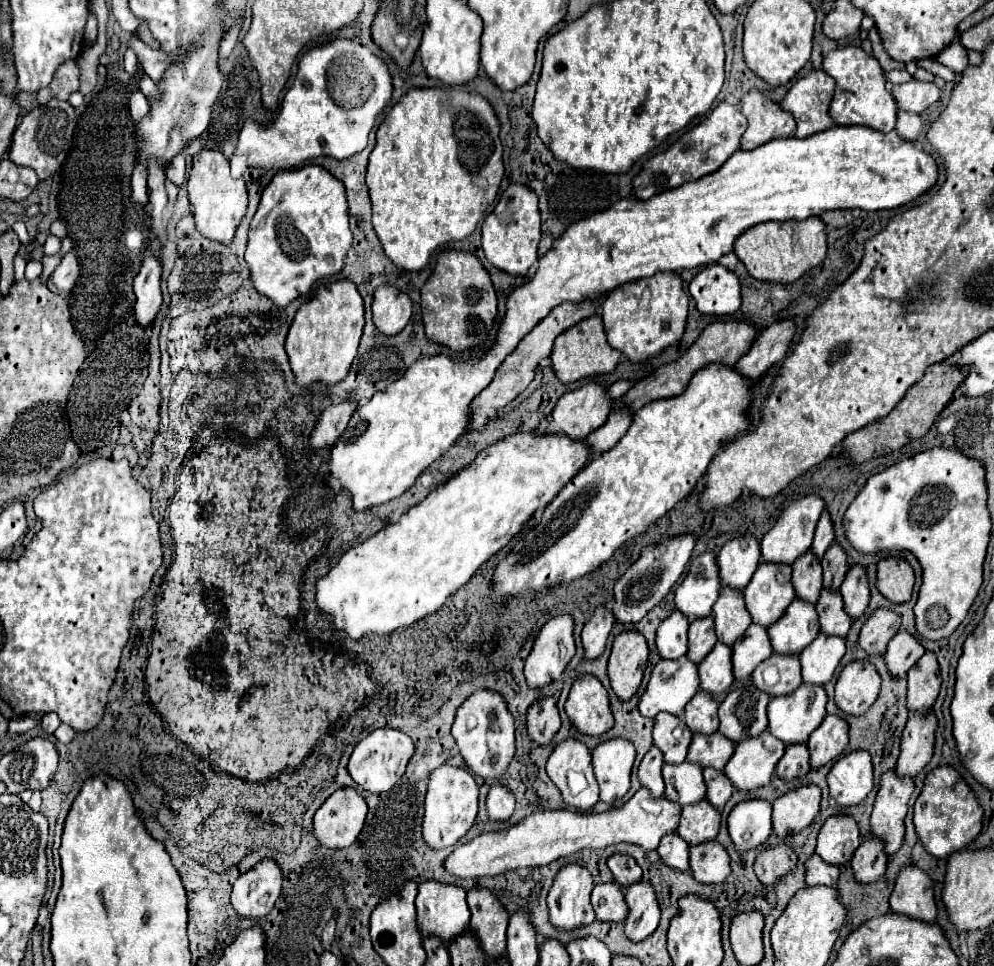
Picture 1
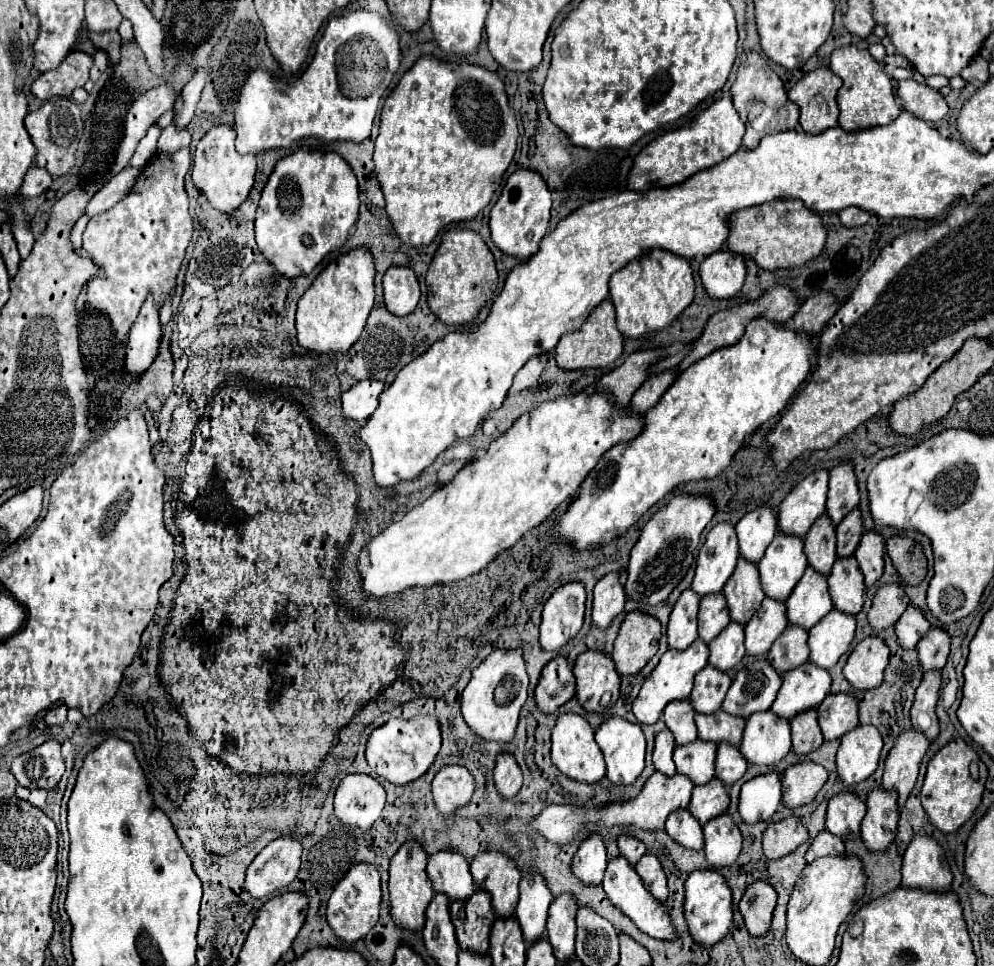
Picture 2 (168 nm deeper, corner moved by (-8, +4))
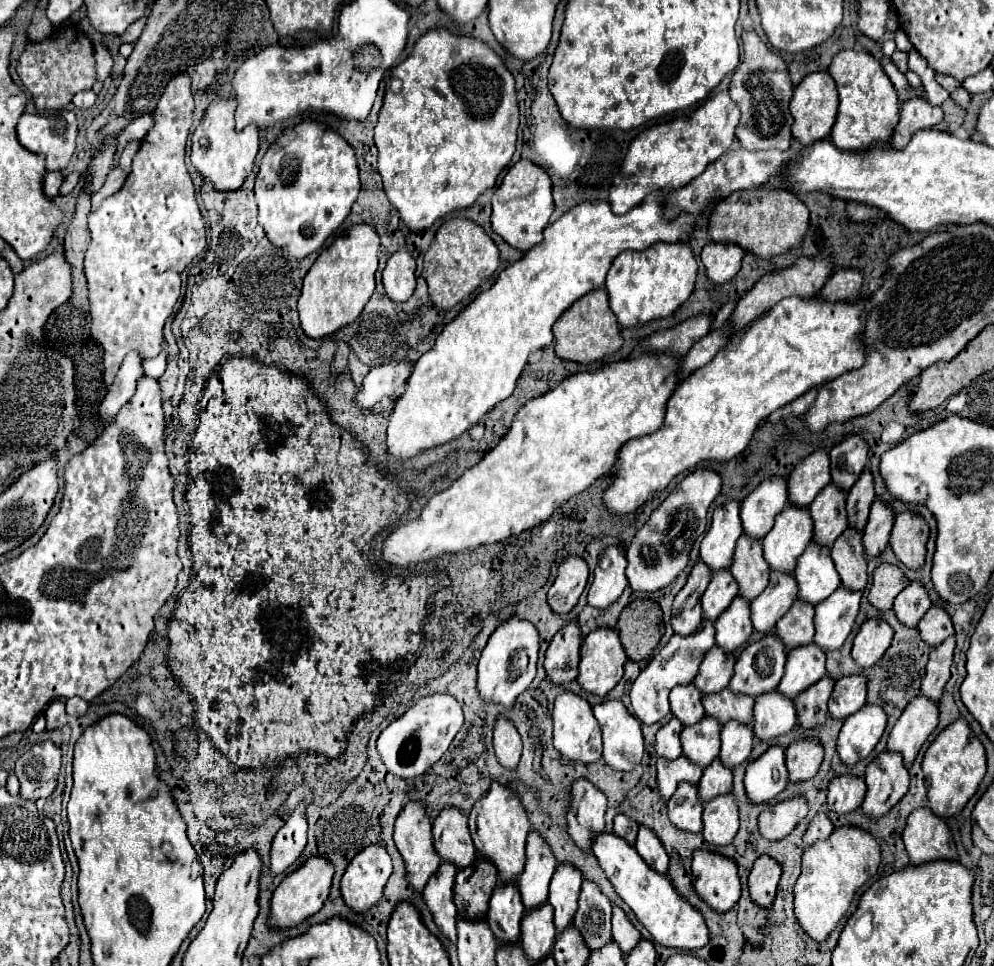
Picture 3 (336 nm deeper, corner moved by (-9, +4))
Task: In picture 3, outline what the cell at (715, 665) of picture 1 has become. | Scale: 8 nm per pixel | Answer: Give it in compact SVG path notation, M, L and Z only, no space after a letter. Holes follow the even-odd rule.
M742 596L732 600L728 610L716 618L716 644L726 652L734 652L740 648L748 636L752 634L752 620L750 620L750 602Z

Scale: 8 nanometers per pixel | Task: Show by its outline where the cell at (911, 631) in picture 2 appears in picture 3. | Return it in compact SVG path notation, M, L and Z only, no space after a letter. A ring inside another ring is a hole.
M910 582L896 598L894 598L894 612L906 626L918 626L918 620L924 612L932 606L928 590L922 582Z

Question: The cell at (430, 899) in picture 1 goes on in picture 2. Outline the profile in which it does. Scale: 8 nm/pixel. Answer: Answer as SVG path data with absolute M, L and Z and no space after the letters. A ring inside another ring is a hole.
M441 850L429 858L427 876L433 884L433 890L445 894L451 902L467 900L475 894L475 884L469 872L469 862L463 854Z

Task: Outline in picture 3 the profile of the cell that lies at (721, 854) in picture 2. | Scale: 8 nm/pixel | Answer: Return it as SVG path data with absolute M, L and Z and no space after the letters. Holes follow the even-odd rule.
M722 794L704 804L704 838L712 846L728 846L738 832L738 802L732 794Z

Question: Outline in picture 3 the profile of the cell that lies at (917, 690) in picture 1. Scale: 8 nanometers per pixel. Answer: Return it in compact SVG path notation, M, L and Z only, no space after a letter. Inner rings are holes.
M930 606L930 610L918 622L918 630L920 630L924 642L928 642L930 646L938 646L940 642L944 642L944 638L954 634L952 620L950 620L948 612L940 606Z

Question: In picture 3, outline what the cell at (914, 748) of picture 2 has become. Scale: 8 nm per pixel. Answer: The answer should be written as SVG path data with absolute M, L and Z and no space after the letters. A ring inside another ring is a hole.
M918 694L902 712L888 738L888 750L900 750L904 764L910 768L920 746L938 726L938 704Z

